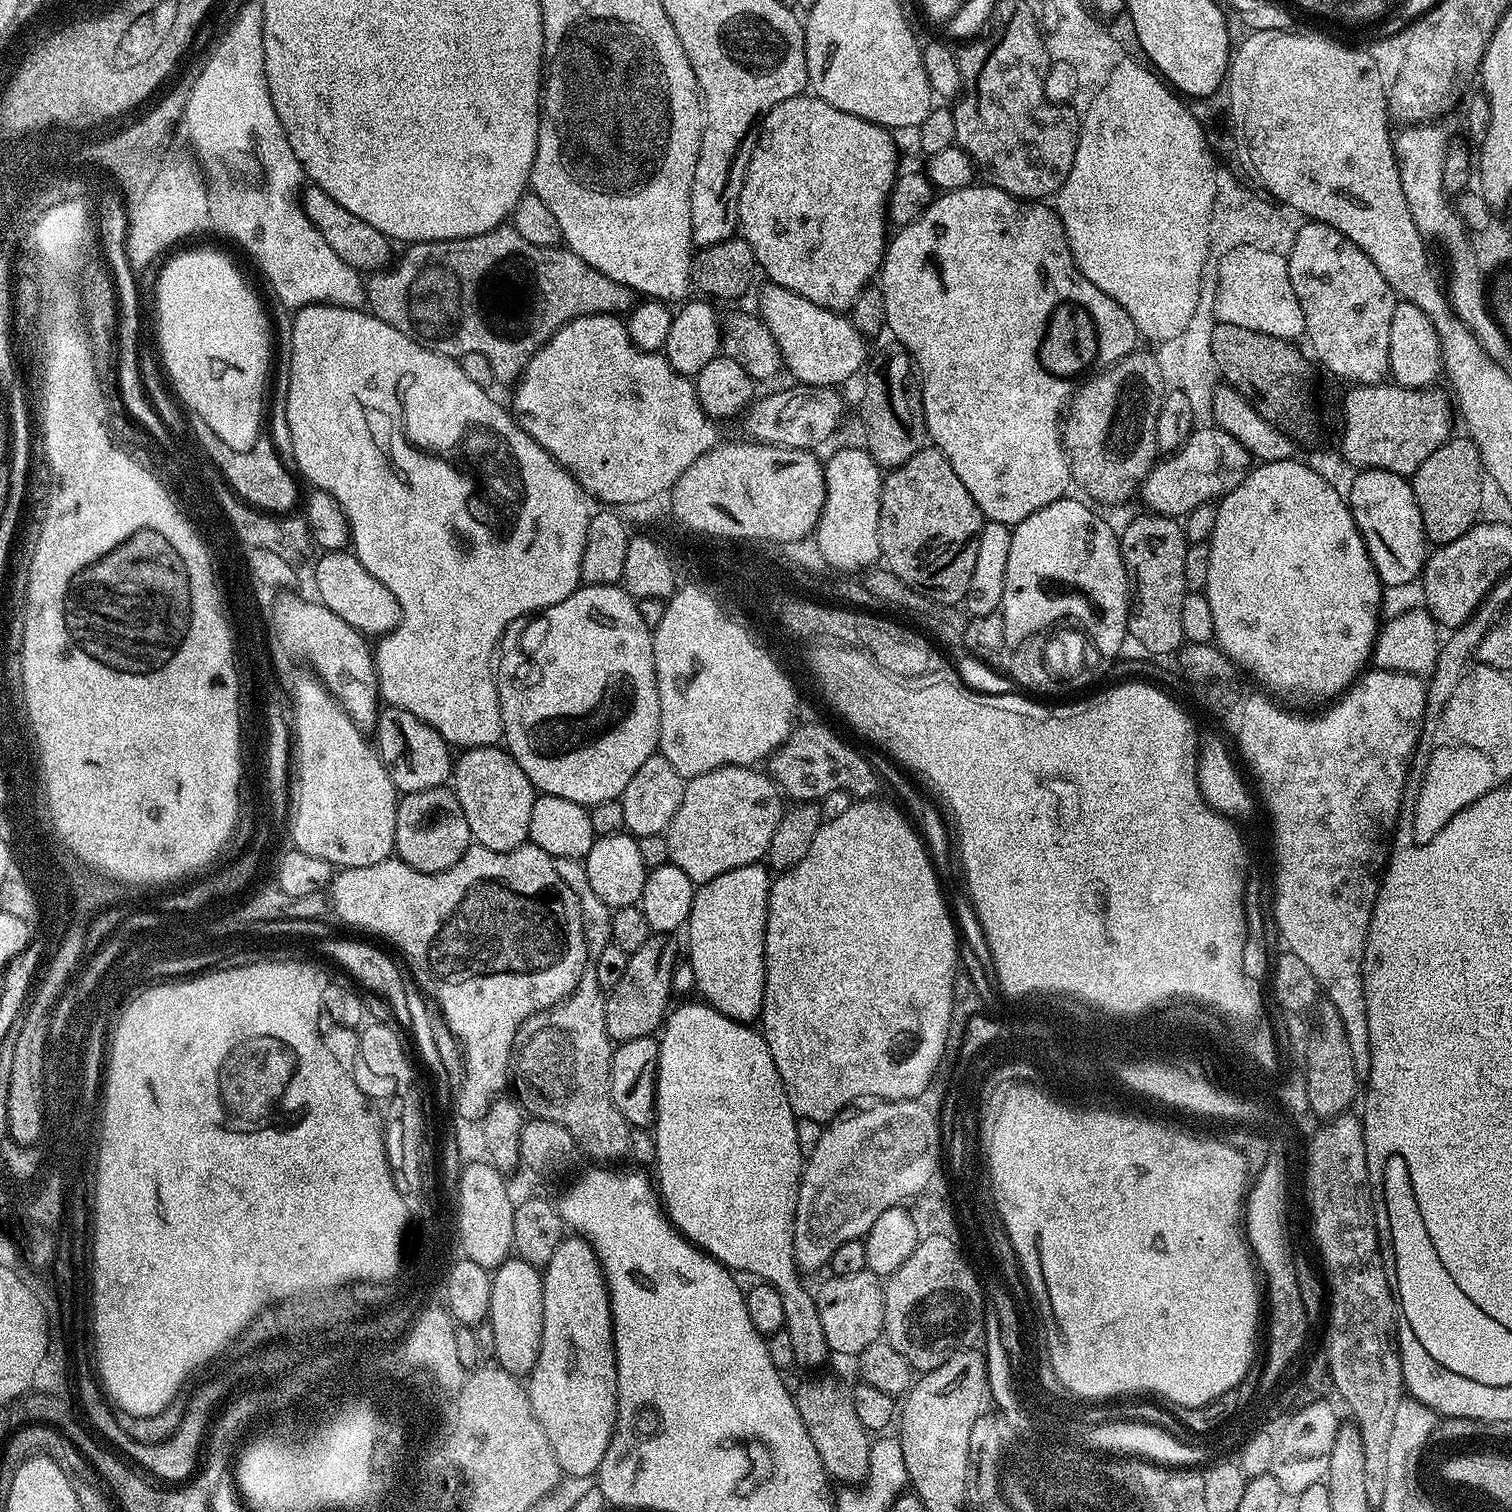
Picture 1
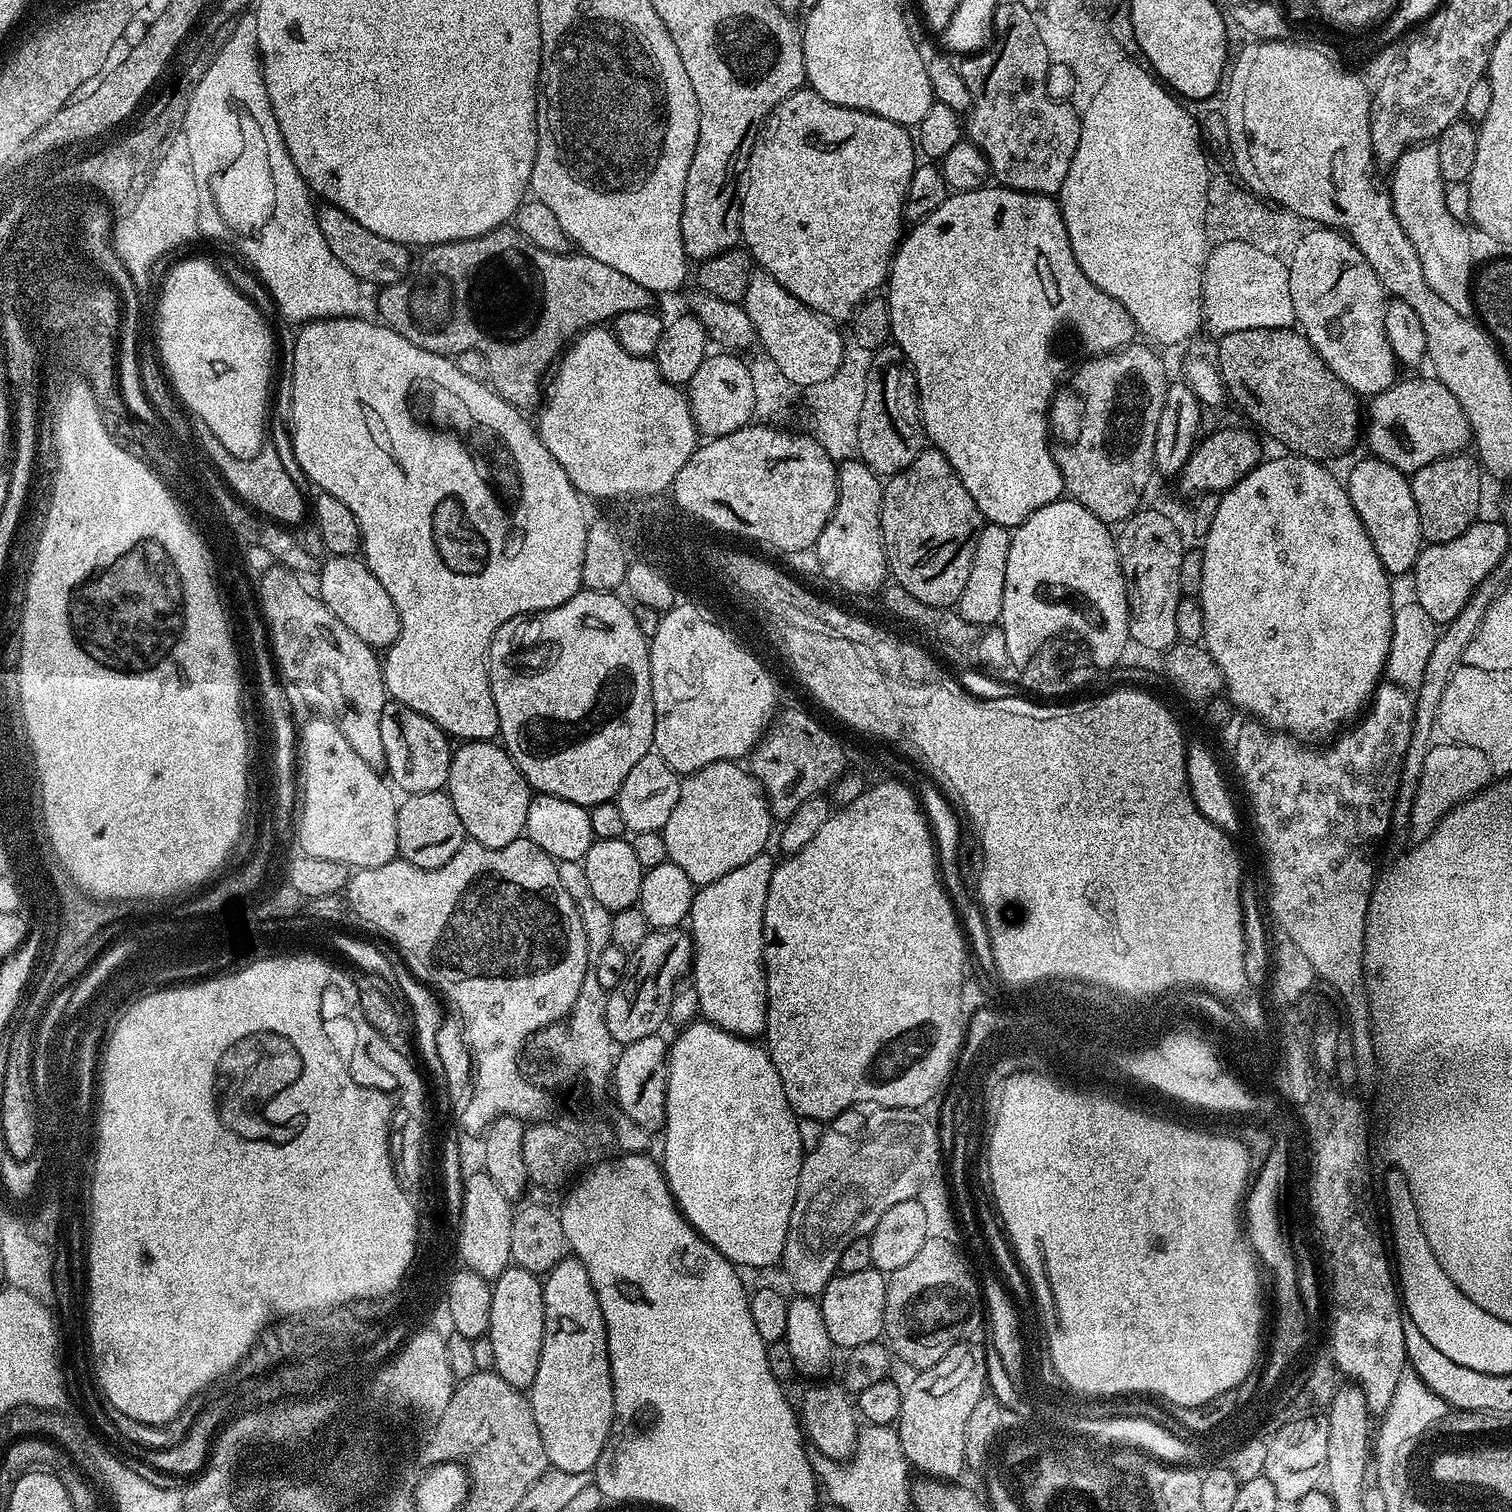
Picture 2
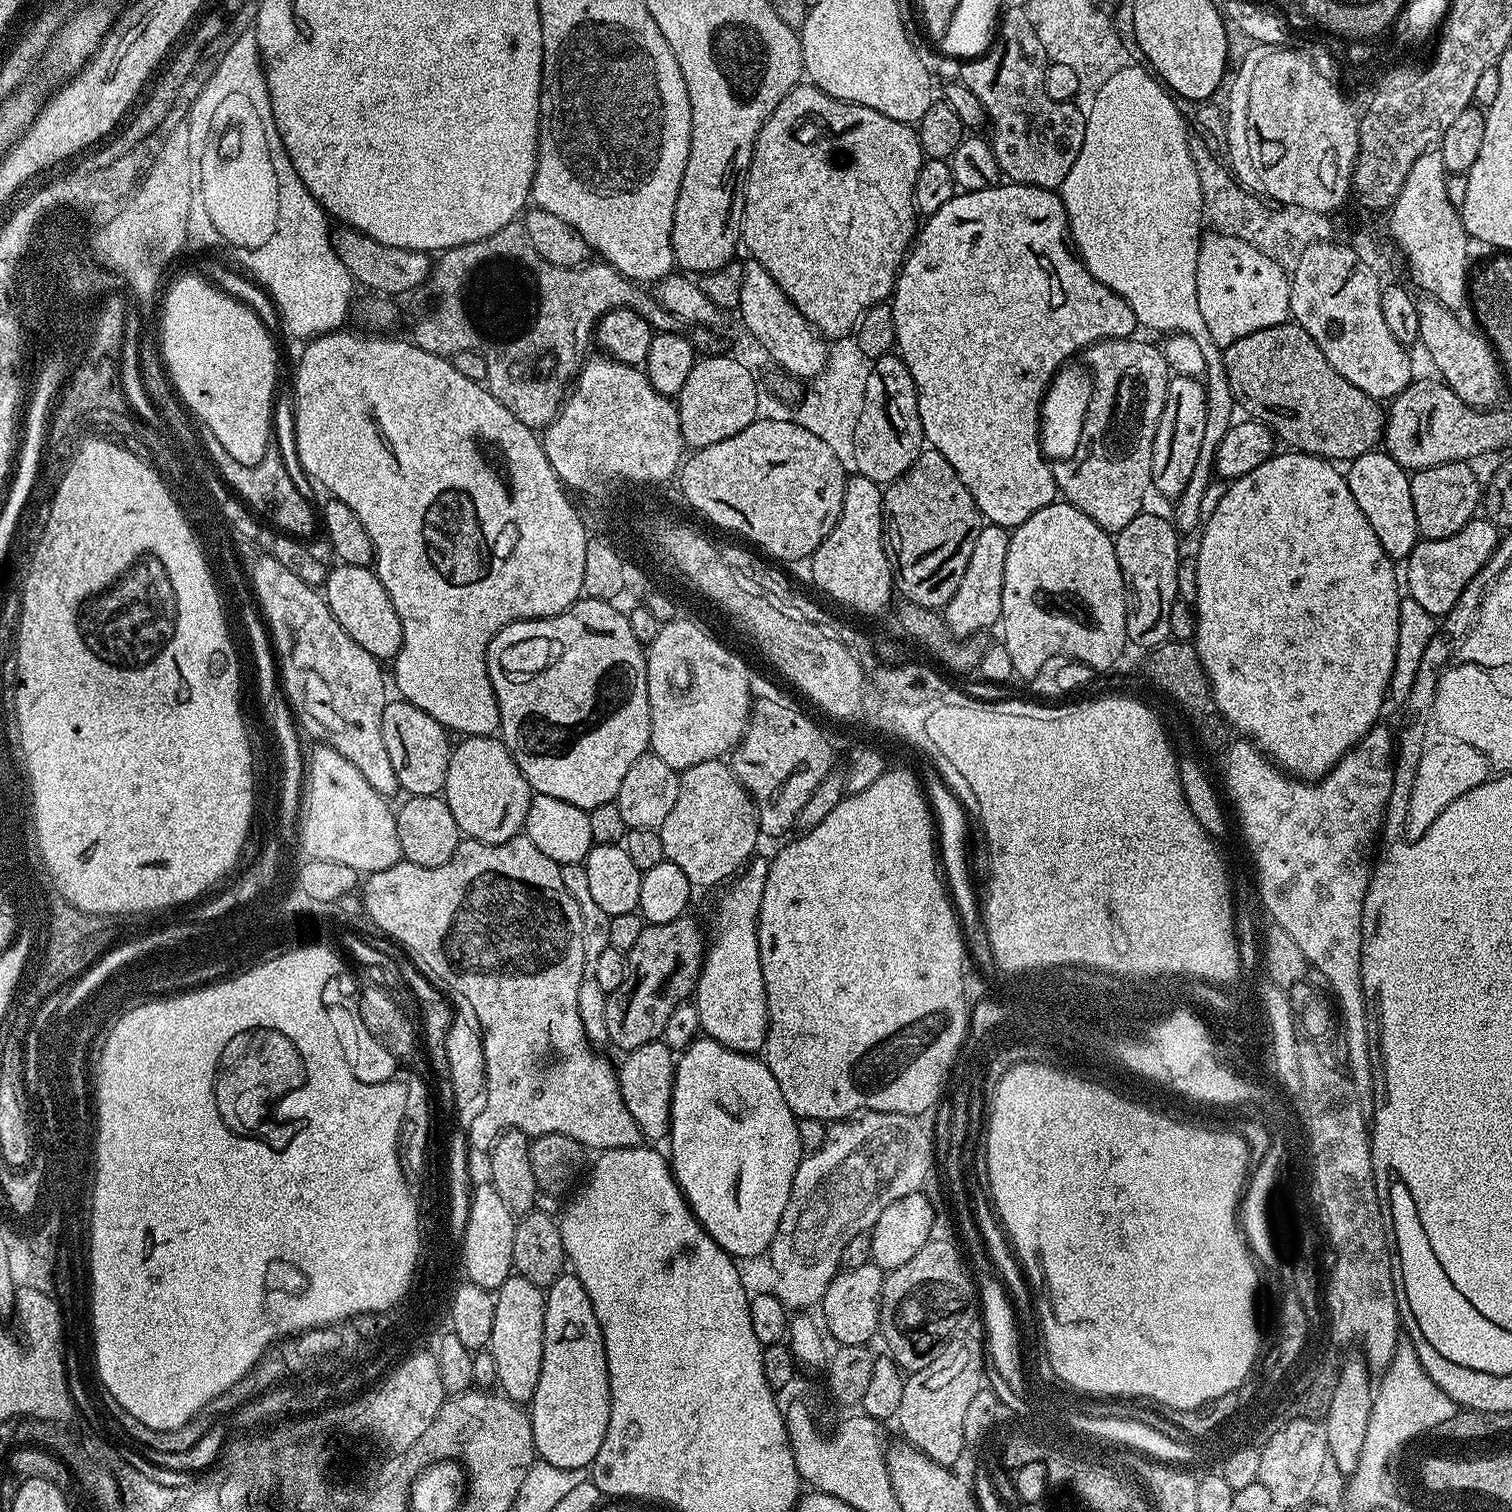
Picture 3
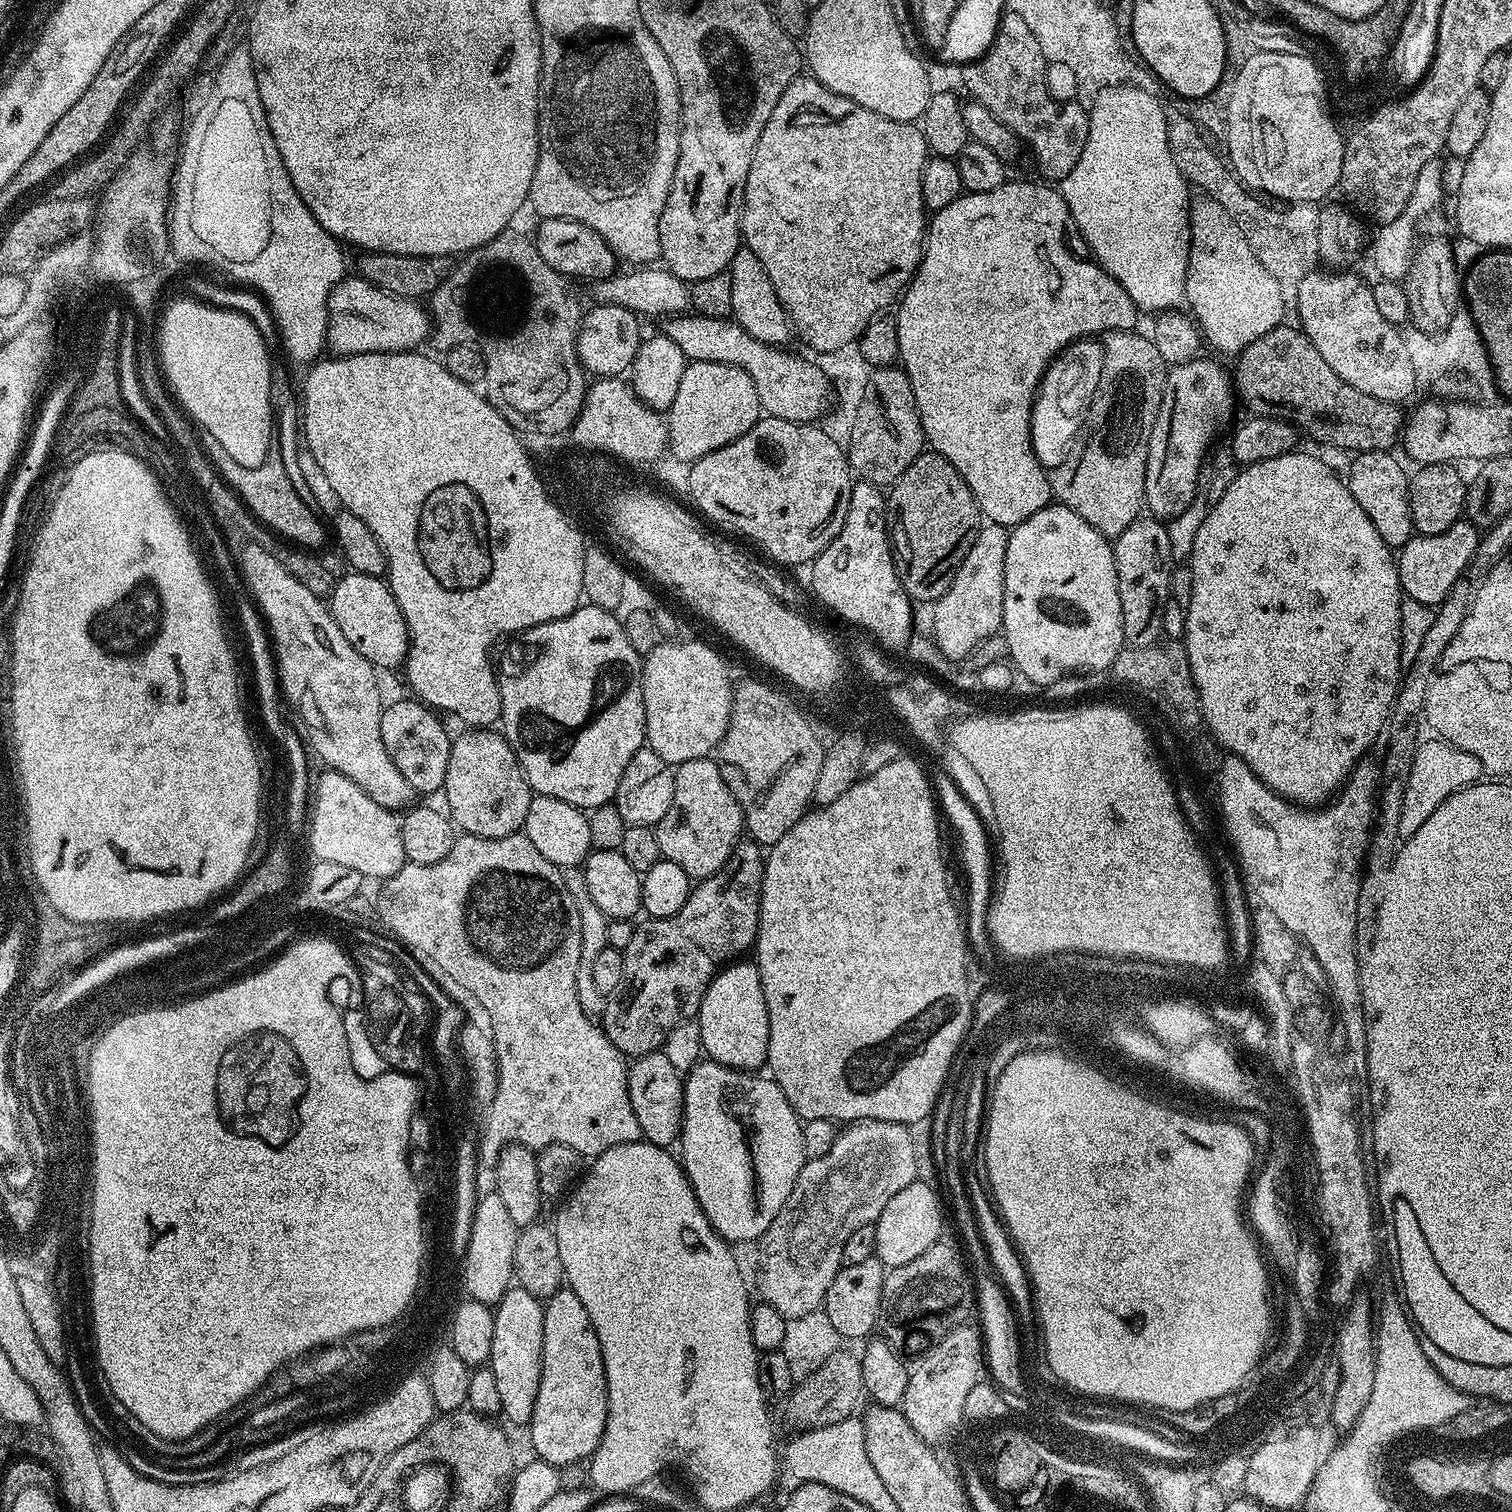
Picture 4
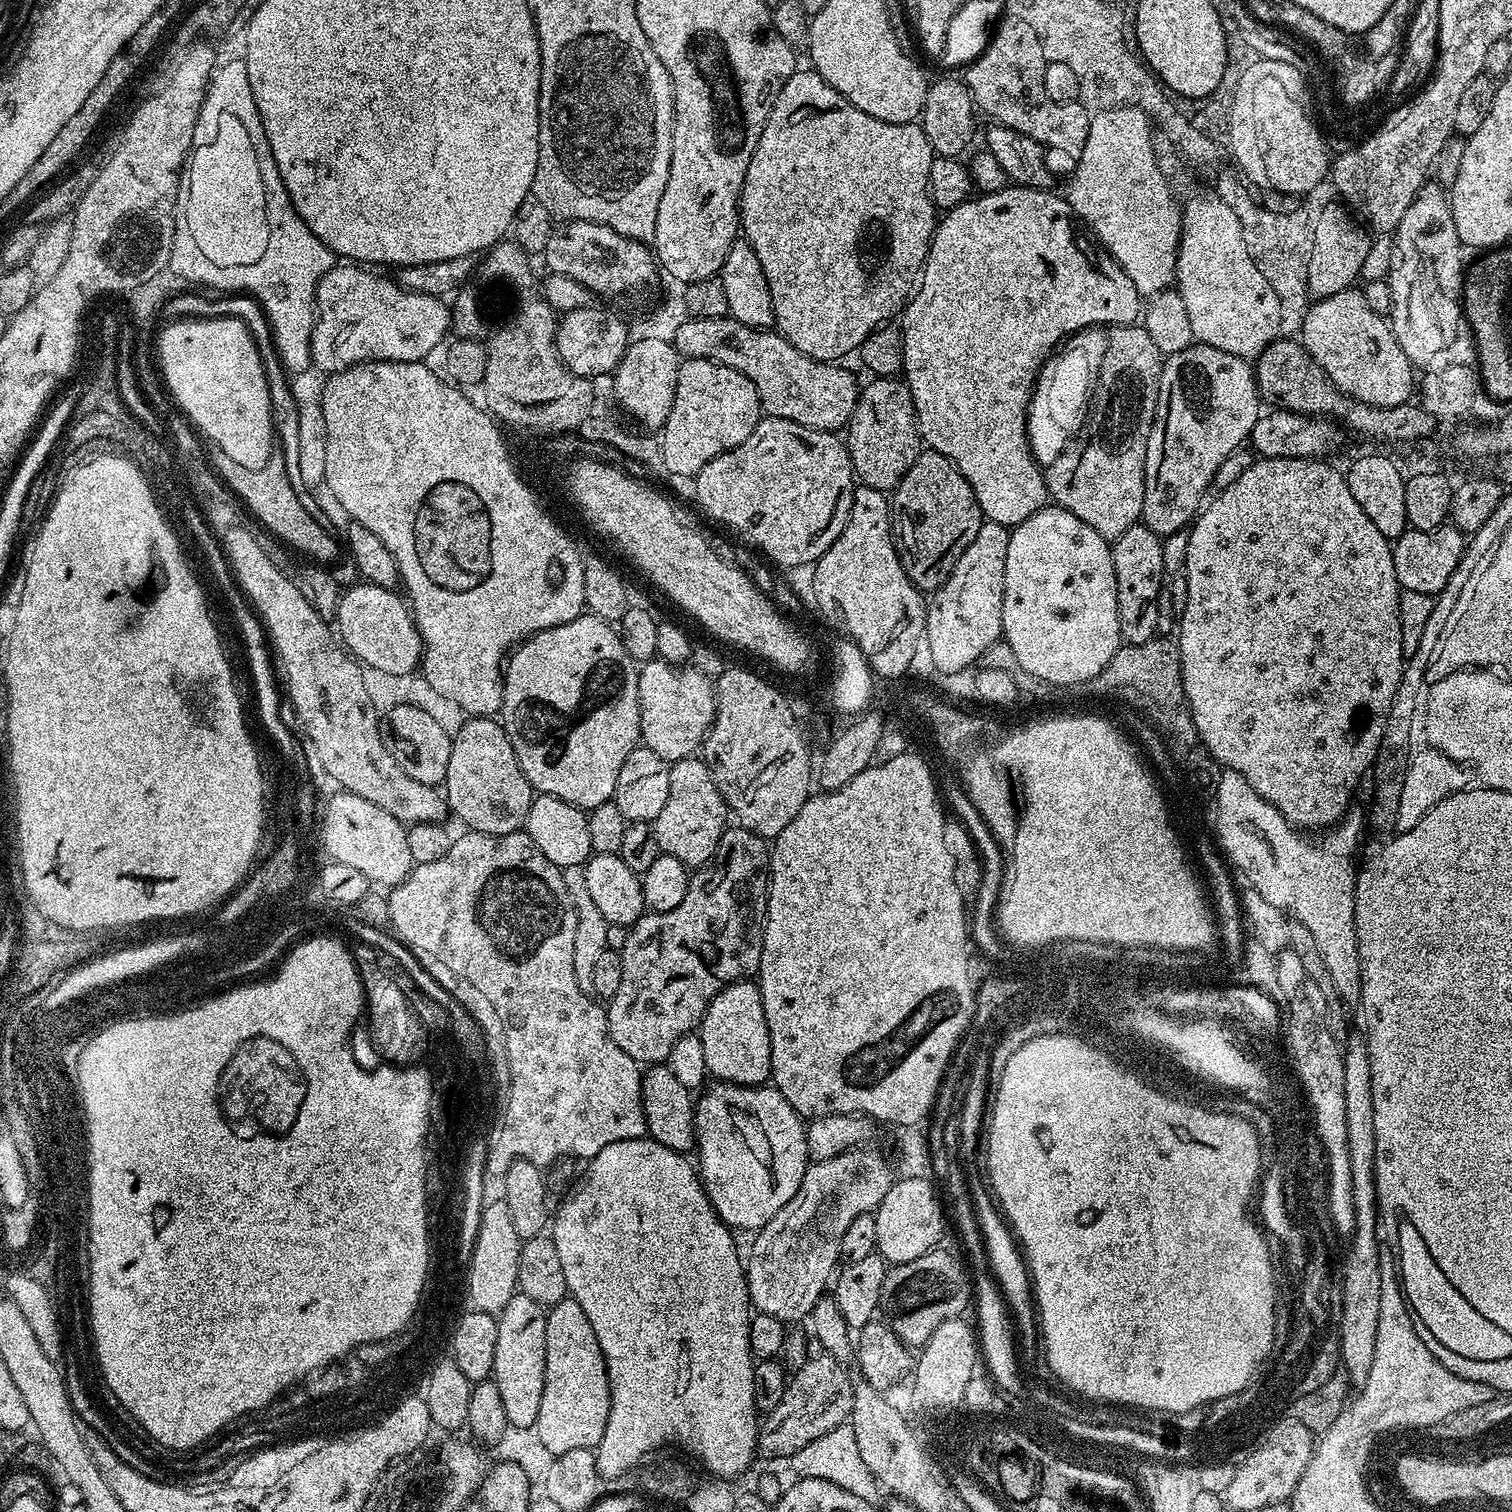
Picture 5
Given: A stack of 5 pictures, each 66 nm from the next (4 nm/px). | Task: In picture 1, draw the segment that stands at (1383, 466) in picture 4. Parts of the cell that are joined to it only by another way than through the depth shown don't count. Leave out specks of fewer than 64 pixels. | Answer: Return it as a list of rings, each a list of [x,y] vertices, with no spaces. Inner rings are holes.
[[[1365,468],[1357,471],[1346,499],[1381,585],[1385,589],[1404,588],[1415,576],[1417,579],[1423,573],[1430,548],[1411,483],[1390,470]]]

